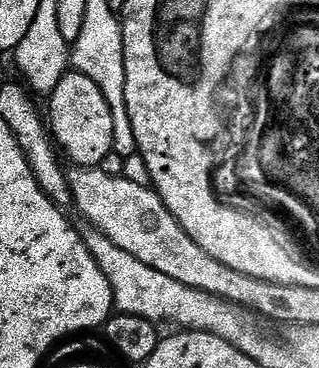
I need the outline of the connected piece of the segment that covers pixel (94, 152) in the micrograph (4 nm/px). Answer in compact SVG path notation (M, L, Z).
M69 71L65 73L64 78L58 83L56 87L54 87L54 91L48 94L46 98L46 104L48 104L48 119L46 115L46 125L50 130L50 137L53 142L58 146L60 144L60 149L65 153L66 156L69 157L70 160L73 161L73 166L76 169L95 169L97 167L103 166L105 163L104 160L109 156L110 158L113 156L113 145L114 145L114 119L112 118L112 112L110 111L110 105L106 103L106 97L102 95L102 91L98 87L96 83L86 75L82 75L81 73L75 71Z

